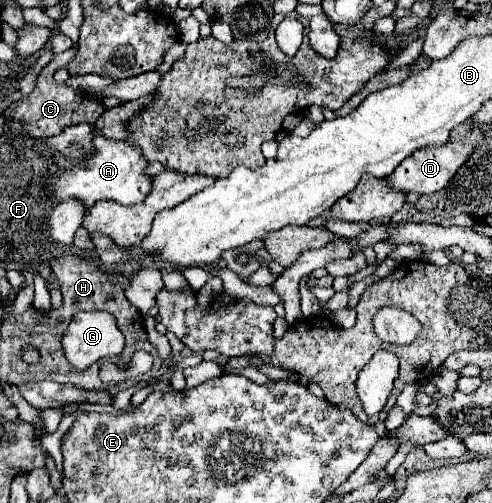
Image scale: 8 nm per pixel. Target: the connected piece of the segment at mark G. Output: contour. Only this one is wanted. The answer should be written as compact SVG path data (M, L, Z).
M77 312L63 336L63 348L69 362L79 370L89 368L91 364L99 362L101 358L121 356L123 352L123 338L115 324L115 318L109 312Z

